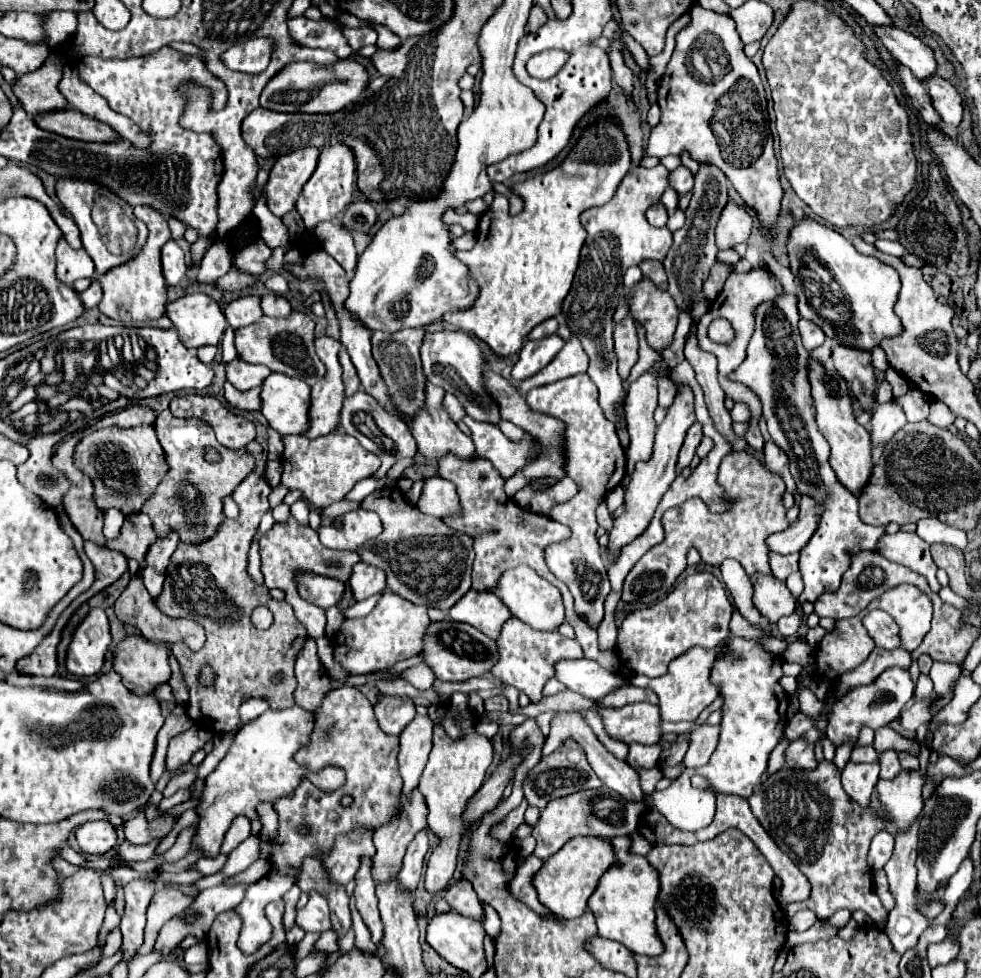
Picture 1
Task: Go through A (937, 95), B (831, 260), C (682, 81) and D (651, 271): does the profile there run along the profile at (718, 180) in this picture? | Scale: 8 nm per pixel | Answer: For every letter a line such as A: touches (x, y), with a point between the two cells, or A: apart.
A: apart
B: apart
C: touches (717, 168)
D: touches (665, 274)

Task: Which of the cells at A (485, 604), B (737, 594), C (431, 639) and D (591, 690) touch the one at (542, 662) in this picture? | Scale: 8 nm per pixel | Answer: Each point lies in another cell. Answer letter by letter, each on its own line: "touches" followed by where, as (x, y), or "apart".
A: touches (502, 626)
B: apart
C: touches (498, 656)
D: touches (565, 659)

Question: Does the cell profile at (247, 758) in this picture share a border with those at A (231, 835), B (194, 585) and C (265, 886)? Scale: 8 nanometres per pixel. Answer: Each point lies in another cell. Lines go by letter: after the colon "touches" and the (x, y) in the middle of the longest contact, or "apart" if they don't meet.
A: touches (230, 825)
B: touches (281, 708)
C: touches (308, 742)

